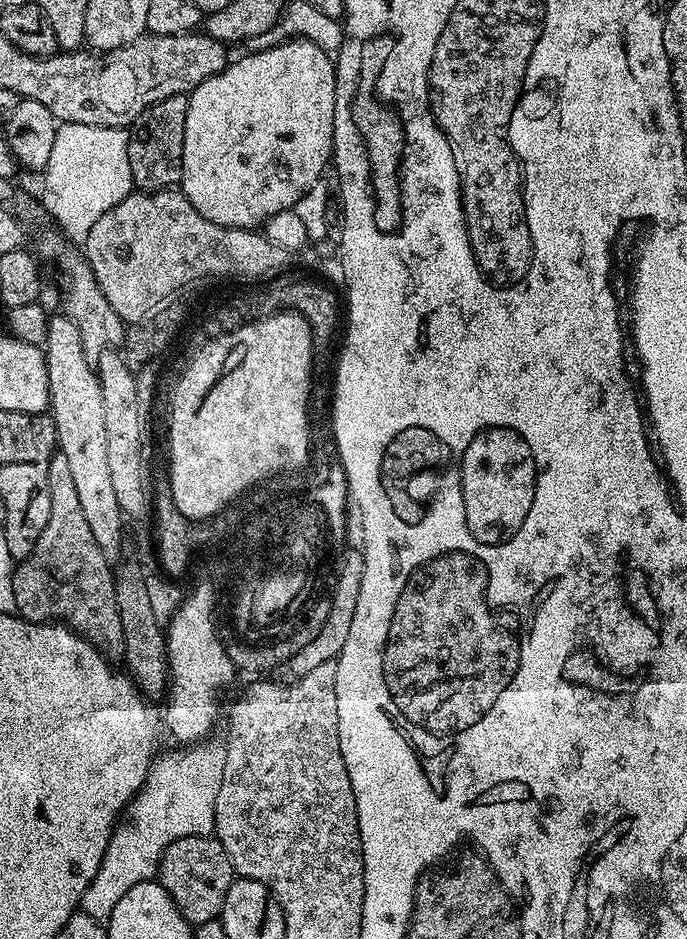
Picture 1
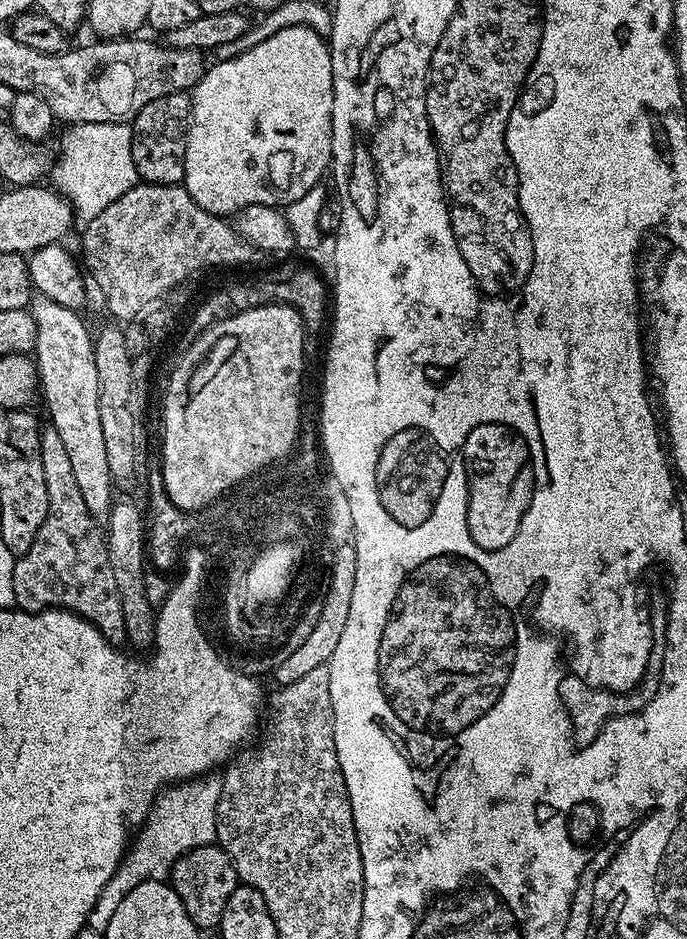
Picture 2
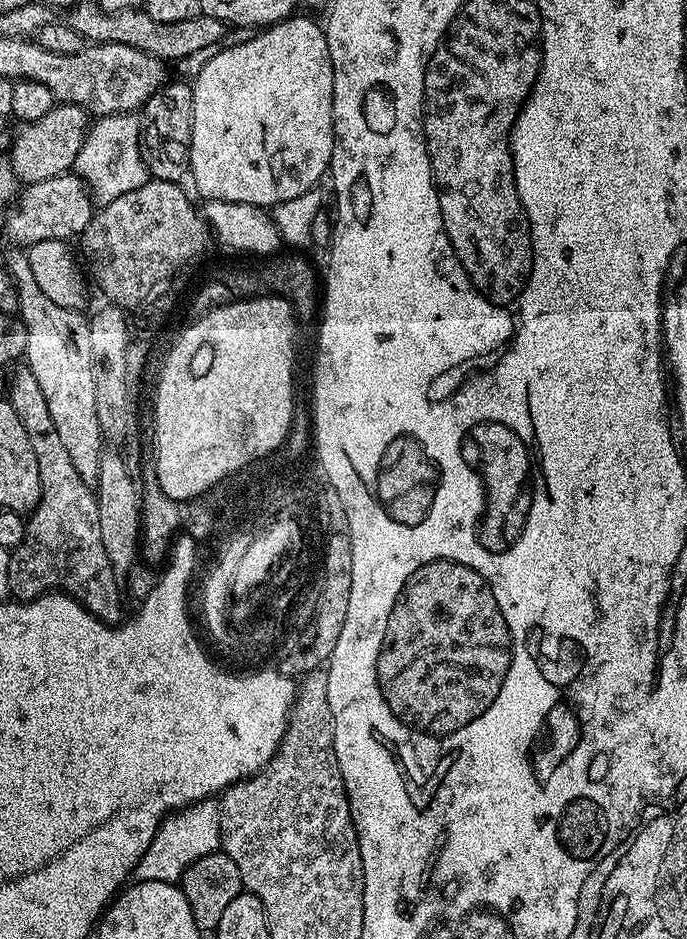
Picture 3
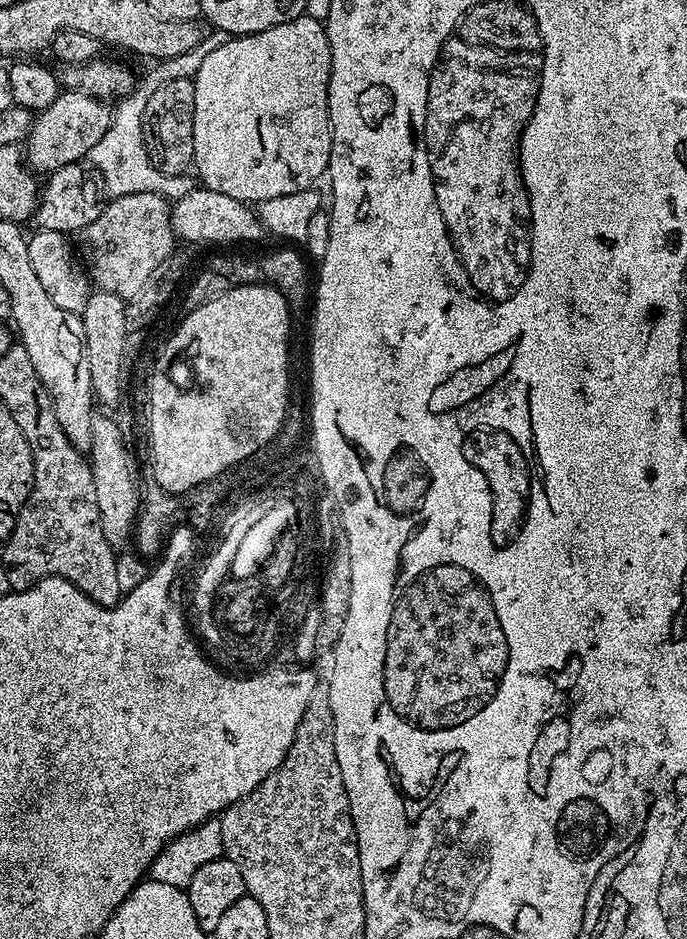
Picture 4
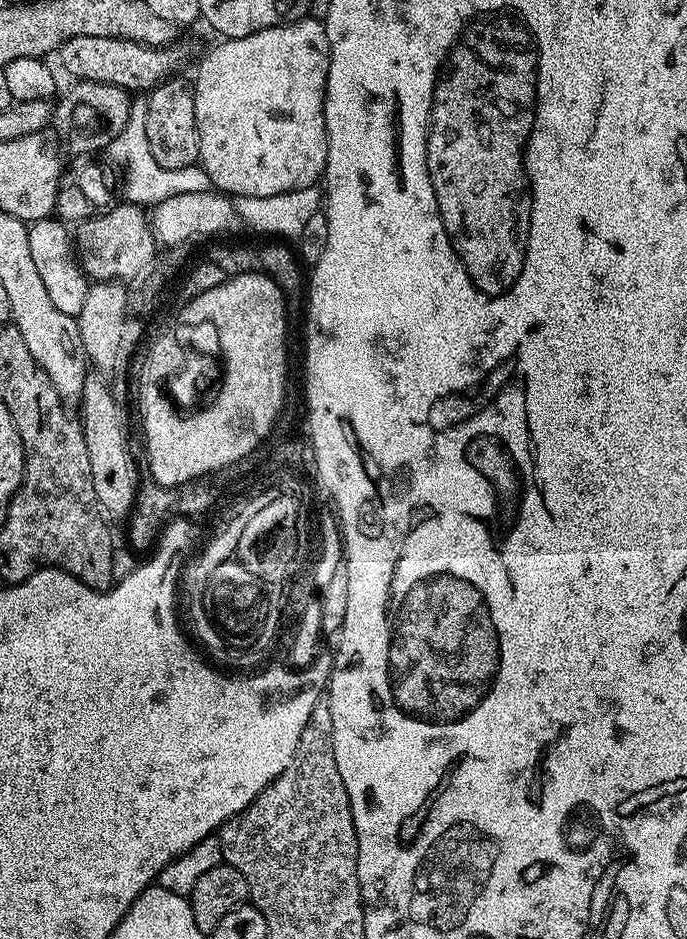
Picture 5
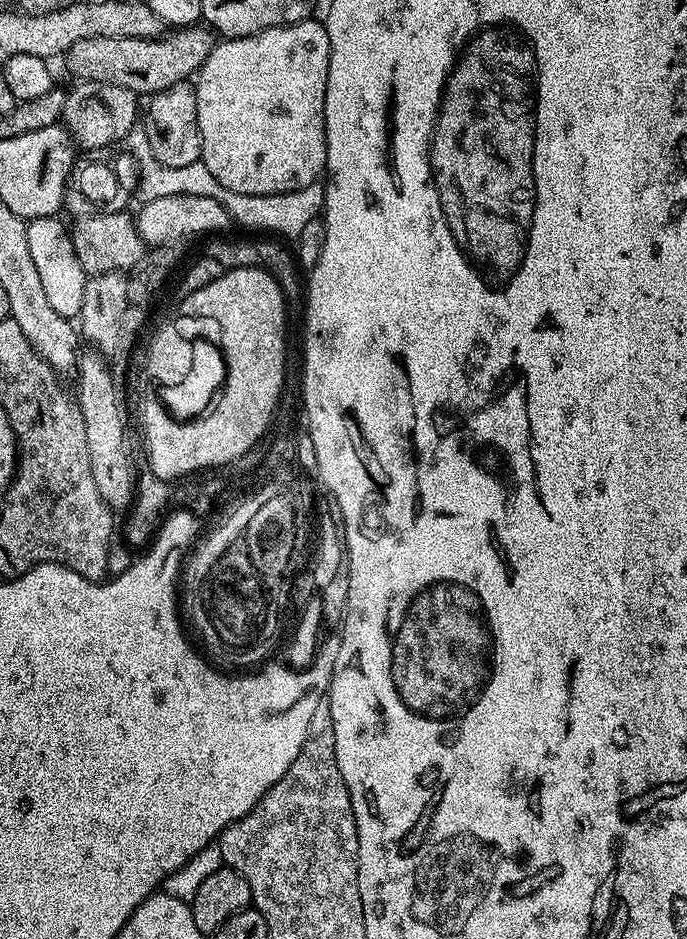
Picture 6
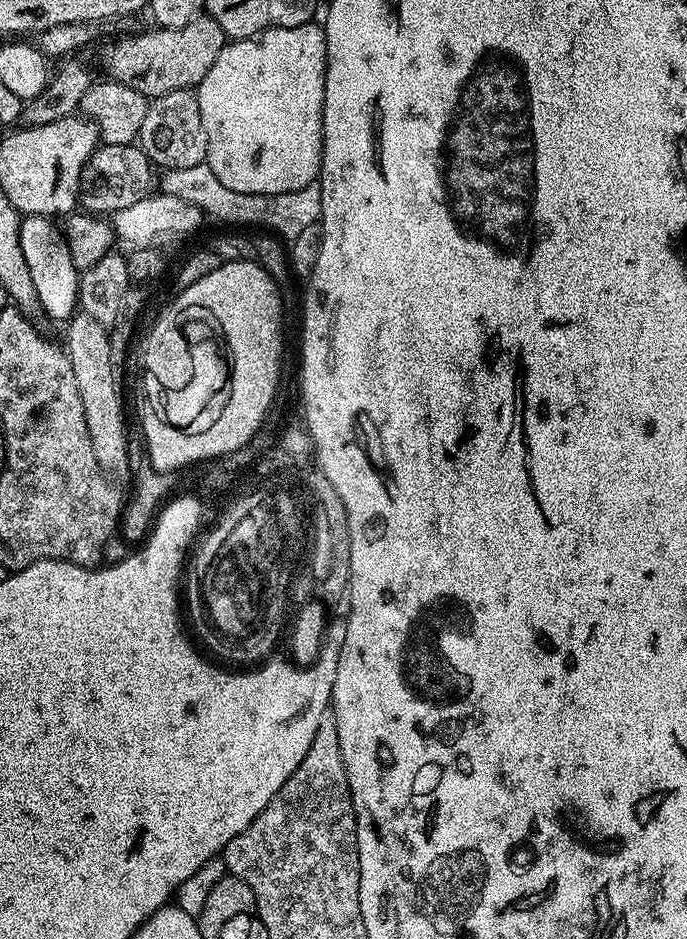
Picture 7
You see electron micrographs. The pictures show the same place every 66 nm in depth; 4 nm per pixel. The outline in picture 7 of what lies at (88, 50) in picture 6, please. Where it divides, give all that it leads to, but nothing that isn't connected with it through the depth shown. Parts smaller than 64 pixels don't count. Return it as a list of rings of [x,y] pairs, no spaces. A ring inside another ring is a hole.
[[[207,14],[196,16],[186,26],[161,28],[152,26],[149,32],[128,36],[109,46],[104,58],[107,79],[138,90],[142,95],[155,98],[170,94],[170,90],[195,89],[222,54],[226,37],[222,26]]]

